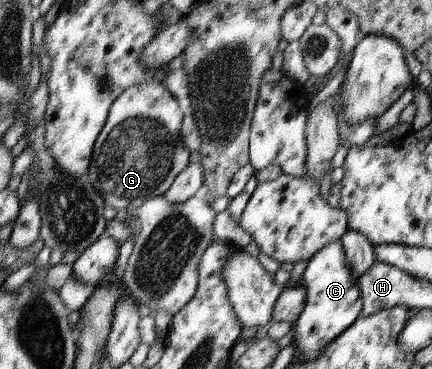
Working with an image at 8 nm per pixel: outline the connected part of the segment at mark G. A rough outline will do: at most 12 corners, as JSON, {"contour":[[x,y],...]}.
{"contour":[[165,84],[126,88],[89,173],[120,213],[188,167]]}

